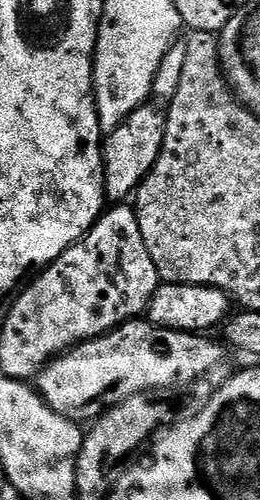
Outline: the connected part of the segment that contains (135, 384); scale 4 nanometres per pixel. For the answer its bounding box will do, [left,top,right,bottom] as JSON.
[36,318,224,422]

